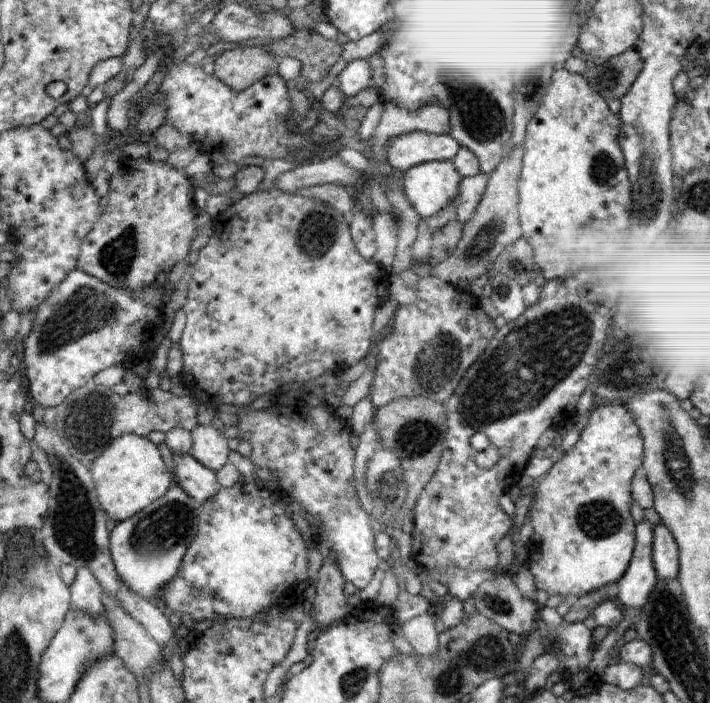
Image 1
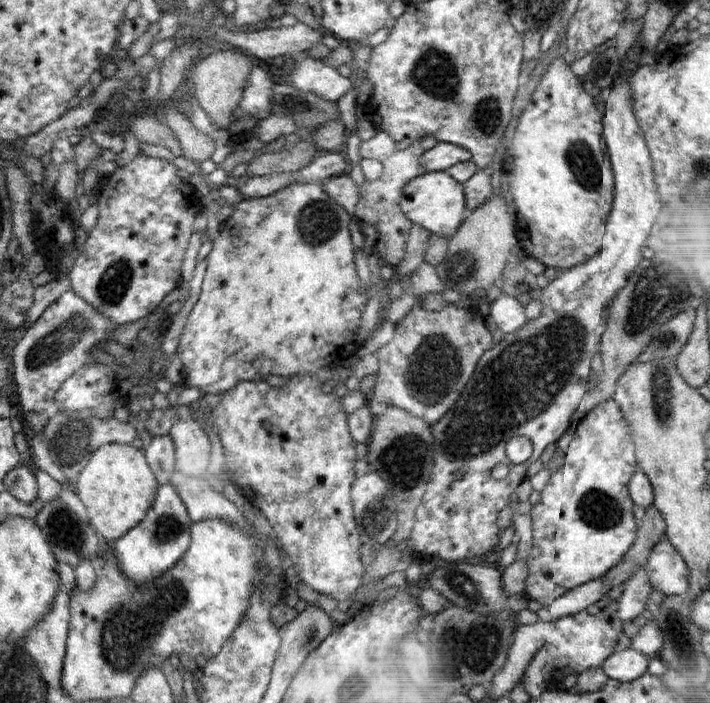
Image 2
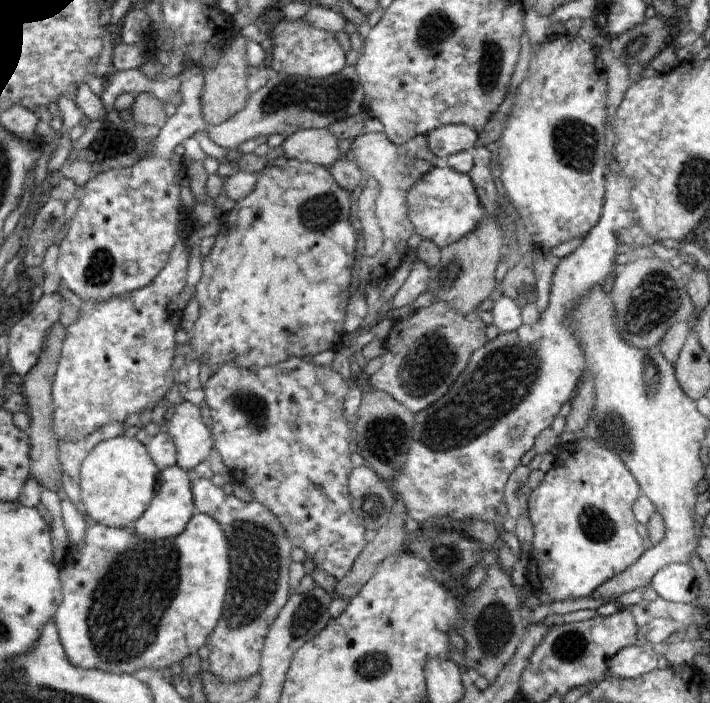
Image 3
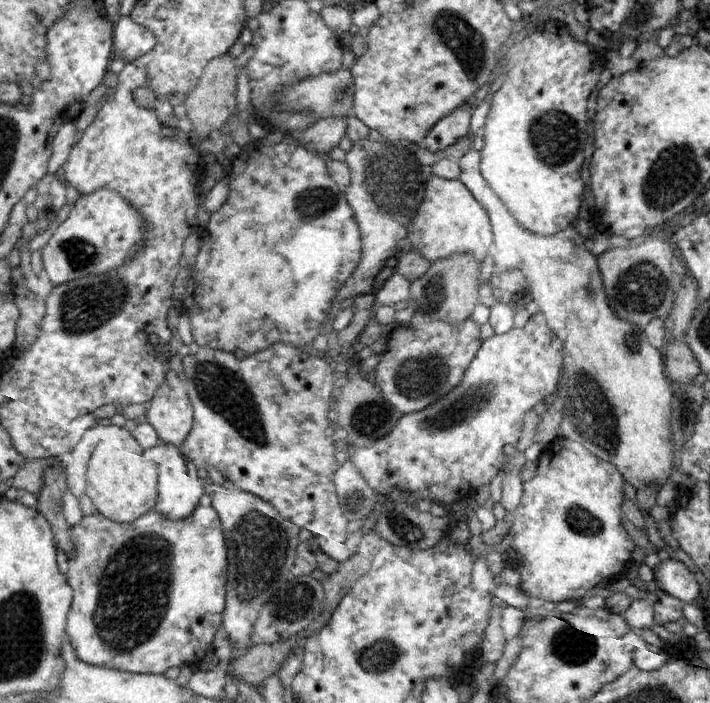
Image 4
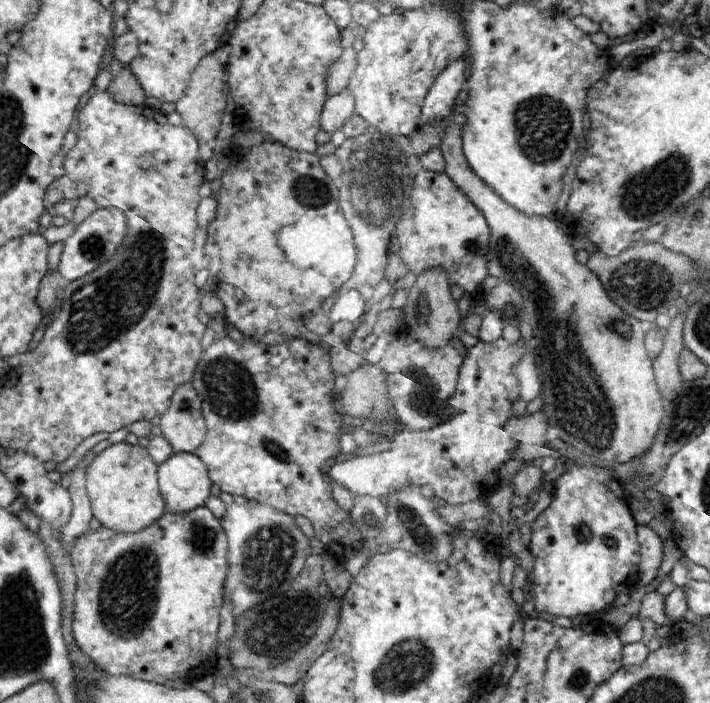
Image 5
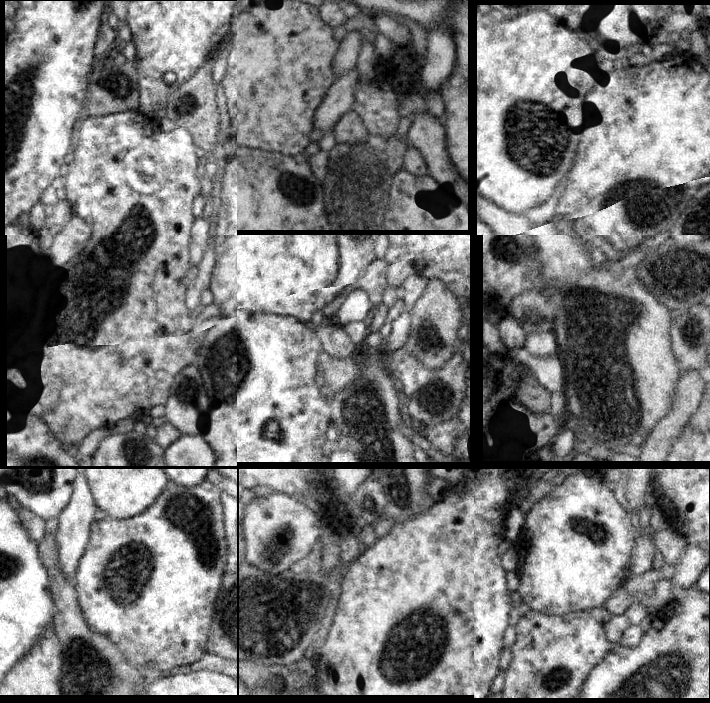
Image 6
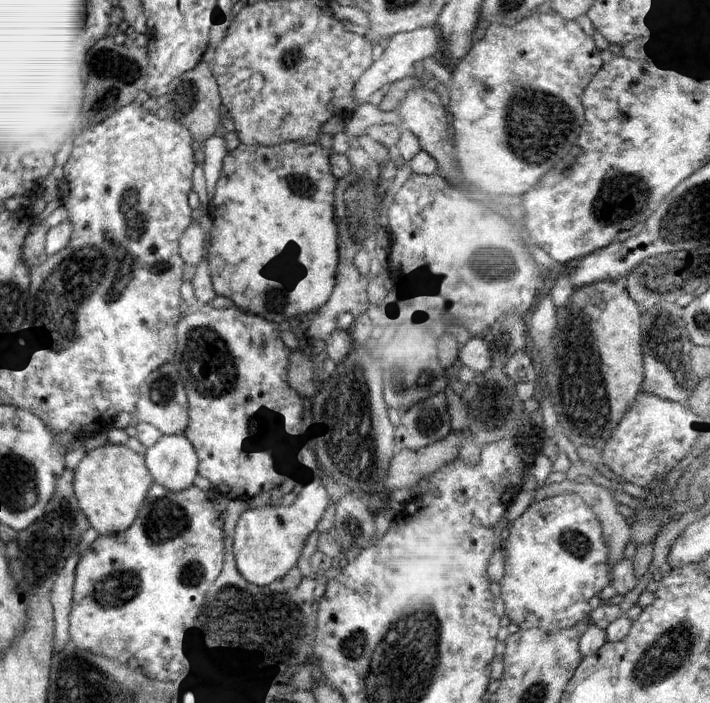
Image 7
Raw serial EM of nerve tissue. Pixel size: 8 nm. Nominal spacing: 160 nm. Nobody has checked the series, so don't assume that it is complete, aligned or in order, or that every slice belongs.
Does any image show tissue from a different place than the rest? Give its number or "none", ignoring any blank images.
none

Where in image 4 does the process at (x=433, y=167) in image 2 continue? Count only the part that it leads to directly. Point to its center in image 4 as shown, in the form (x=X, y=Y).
(x=451, y=130)

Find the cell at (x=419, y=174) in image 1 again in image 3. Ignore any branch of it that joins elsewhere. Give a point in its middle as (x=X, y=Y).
(x=445, y=208)

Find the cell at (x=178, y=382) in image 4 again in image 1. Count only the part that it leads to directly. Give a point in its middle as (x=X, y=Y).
(x=210, y=446)

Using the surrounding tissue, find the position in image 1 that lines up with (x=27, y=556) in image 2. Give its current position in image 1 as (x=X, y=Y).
(x=26, y=544)

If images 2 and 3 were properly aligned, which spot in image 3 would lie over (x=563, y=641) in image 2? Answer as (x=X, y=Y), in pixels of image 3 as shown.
(x=567, y=650)

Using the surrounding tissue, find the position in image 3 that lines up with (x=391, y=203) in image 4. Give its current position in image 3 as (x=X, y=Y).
(x=395, y=200)

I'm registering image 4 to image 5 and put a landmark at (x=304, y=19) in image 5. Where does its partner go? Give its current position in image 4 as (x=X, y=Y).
(x=309, y=22)

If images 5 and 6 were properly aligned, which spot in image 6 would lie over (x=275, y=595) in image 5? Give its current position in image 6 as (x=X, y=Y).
(x=279, y=579)

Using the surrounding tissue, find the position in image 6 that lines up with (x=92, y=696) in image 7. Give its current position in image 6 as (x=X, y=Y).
(x=99, y=682)

